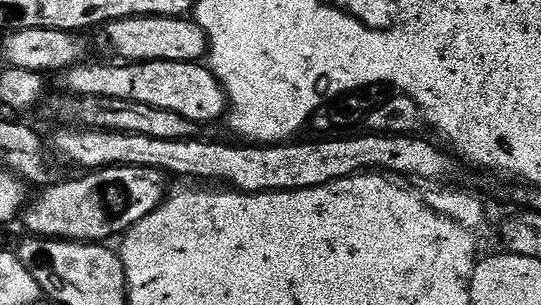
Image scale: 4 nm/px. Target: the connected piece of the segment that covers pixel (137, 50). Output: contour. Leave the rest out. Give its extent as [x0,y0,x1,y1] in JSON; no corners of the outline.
[101,16,207,63]

